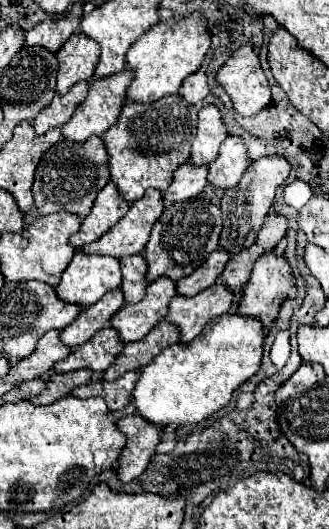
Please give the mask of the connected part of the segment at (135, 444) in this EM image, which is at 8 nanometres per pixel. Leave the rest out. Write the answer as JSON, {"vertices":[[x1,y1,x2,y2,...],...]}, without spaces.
{"vertices":[[127,415,117,421,117,429,127,437,117,465,117,479,129,483,137,479,151,461,159,443,161,427,149,427,139,415]]}

